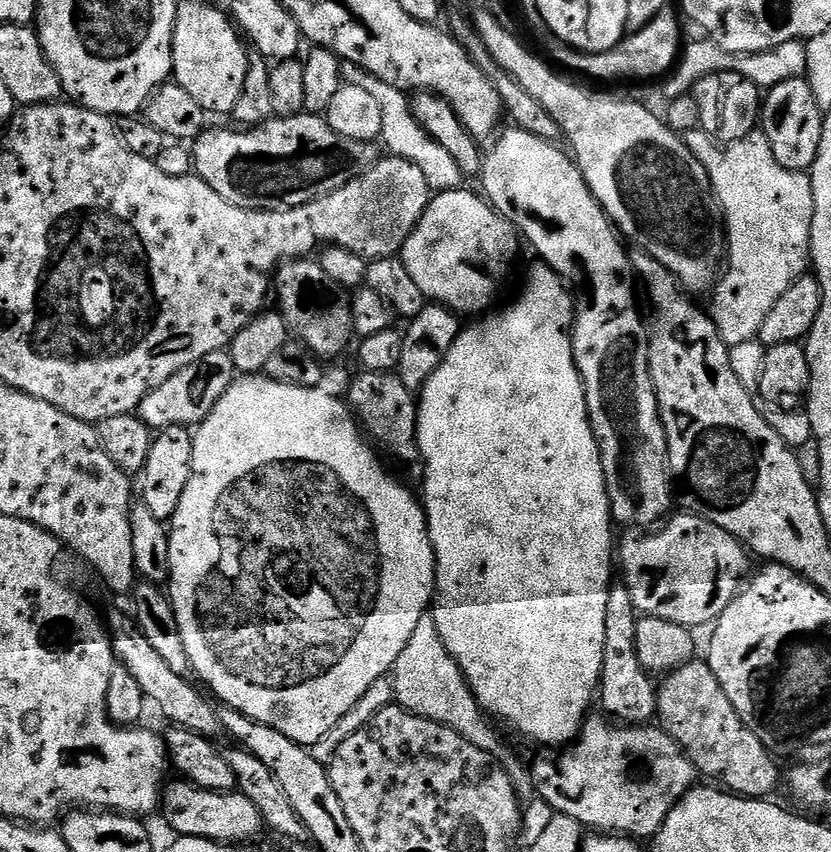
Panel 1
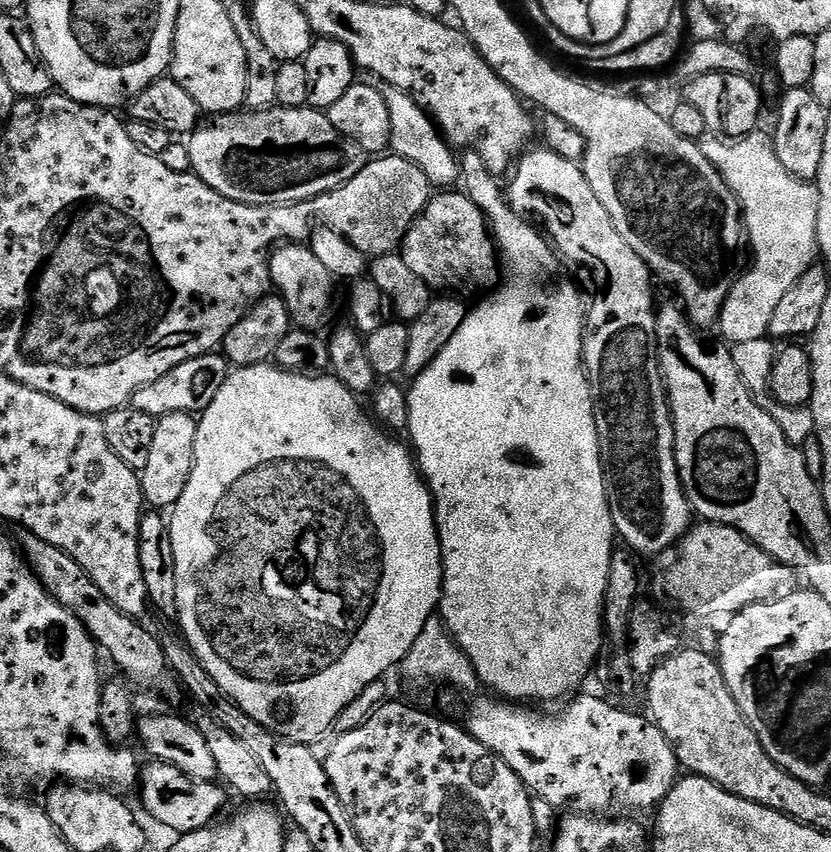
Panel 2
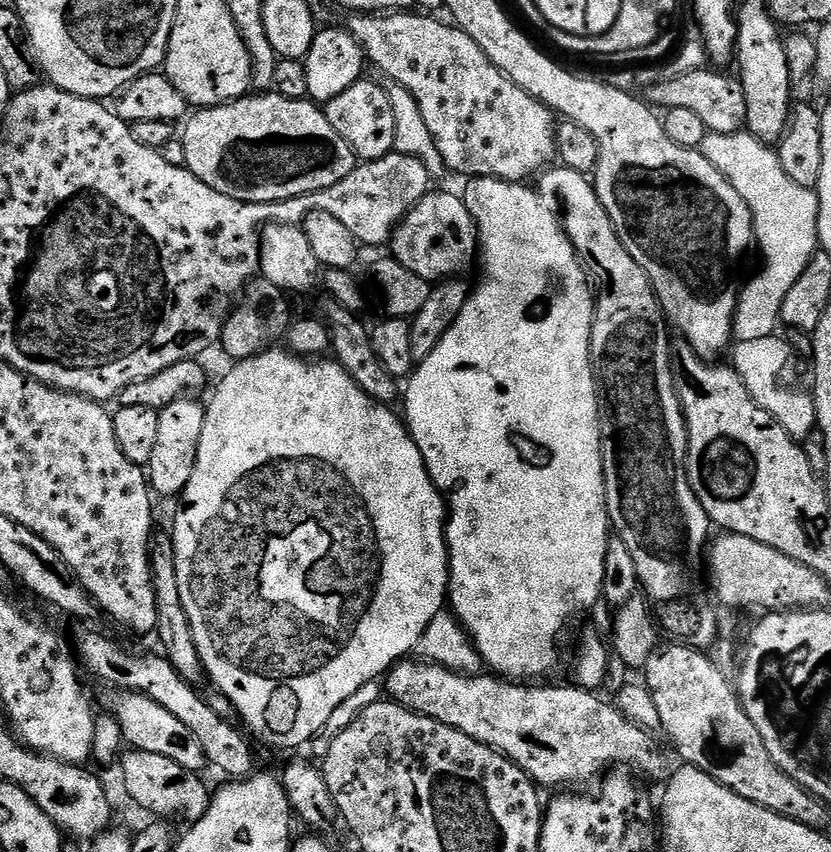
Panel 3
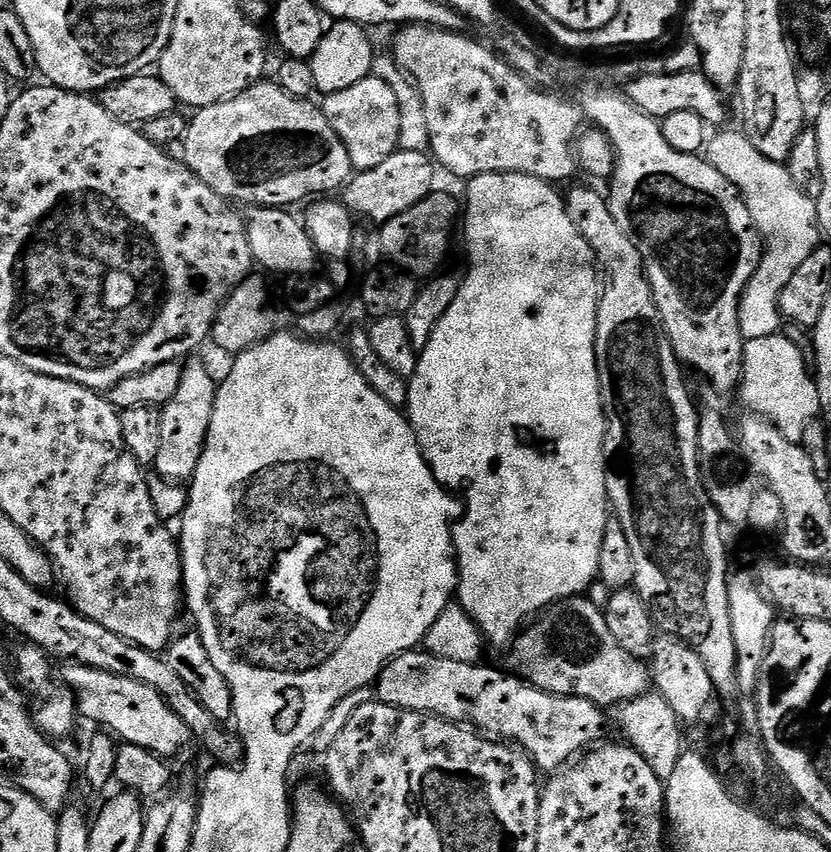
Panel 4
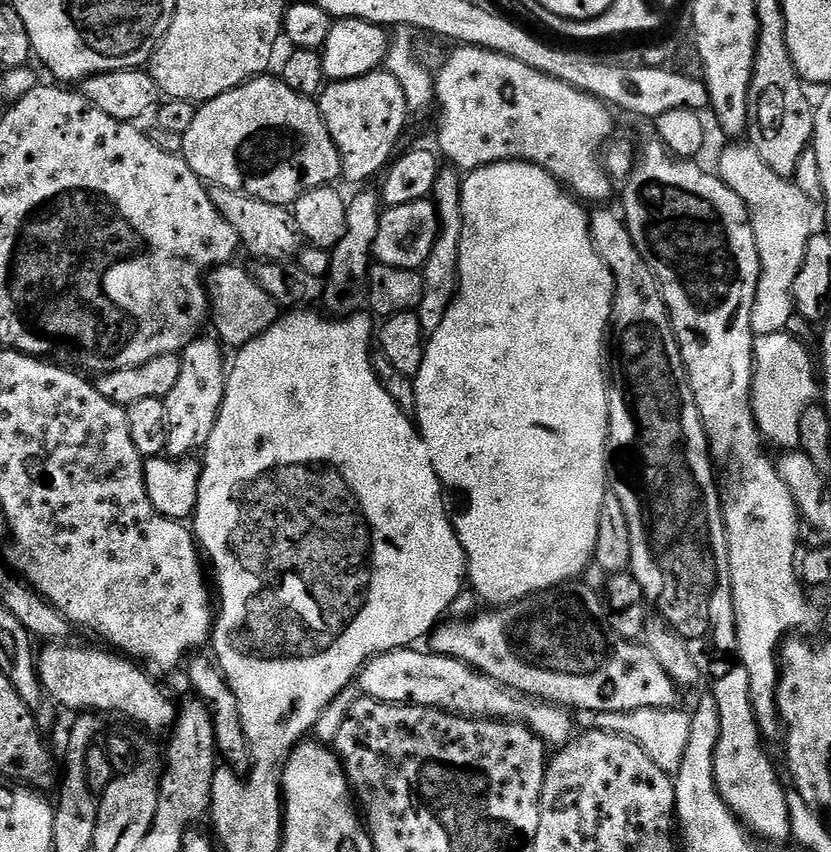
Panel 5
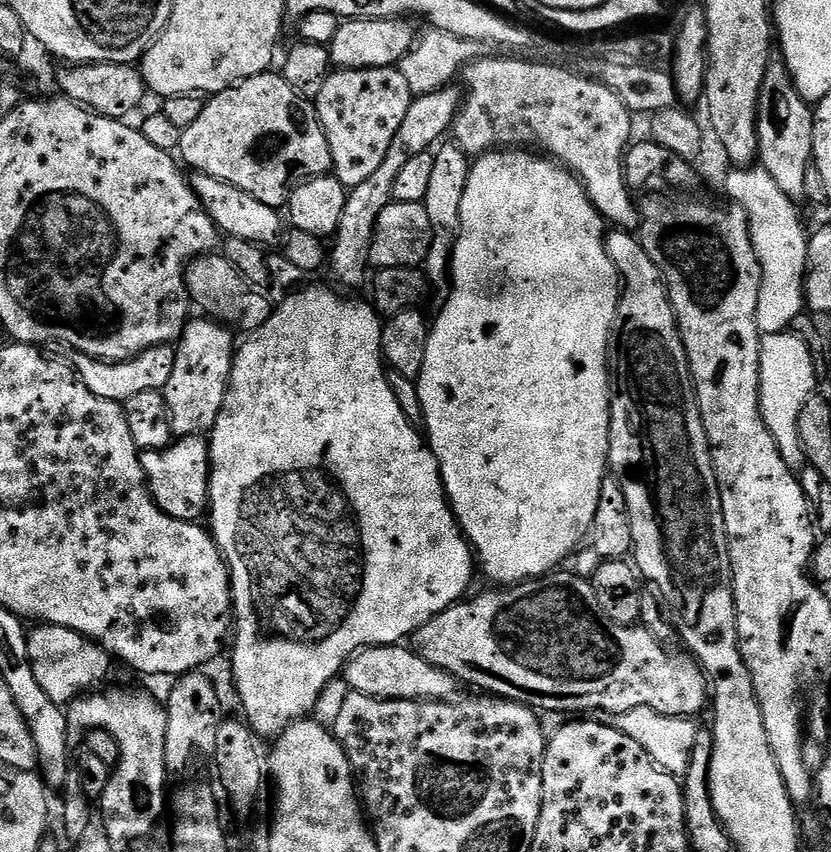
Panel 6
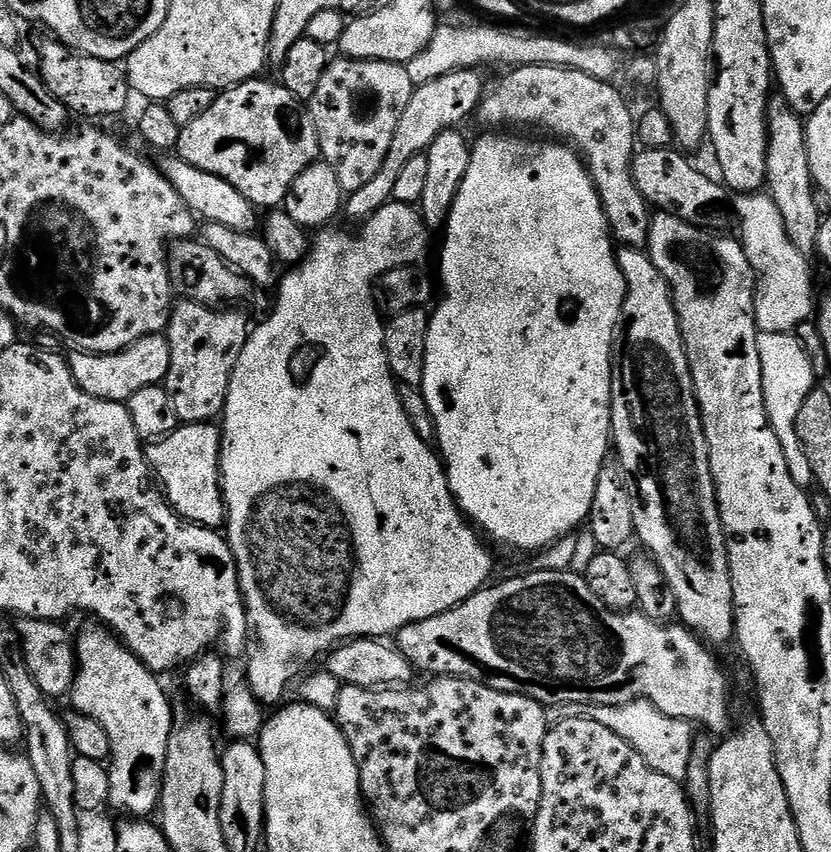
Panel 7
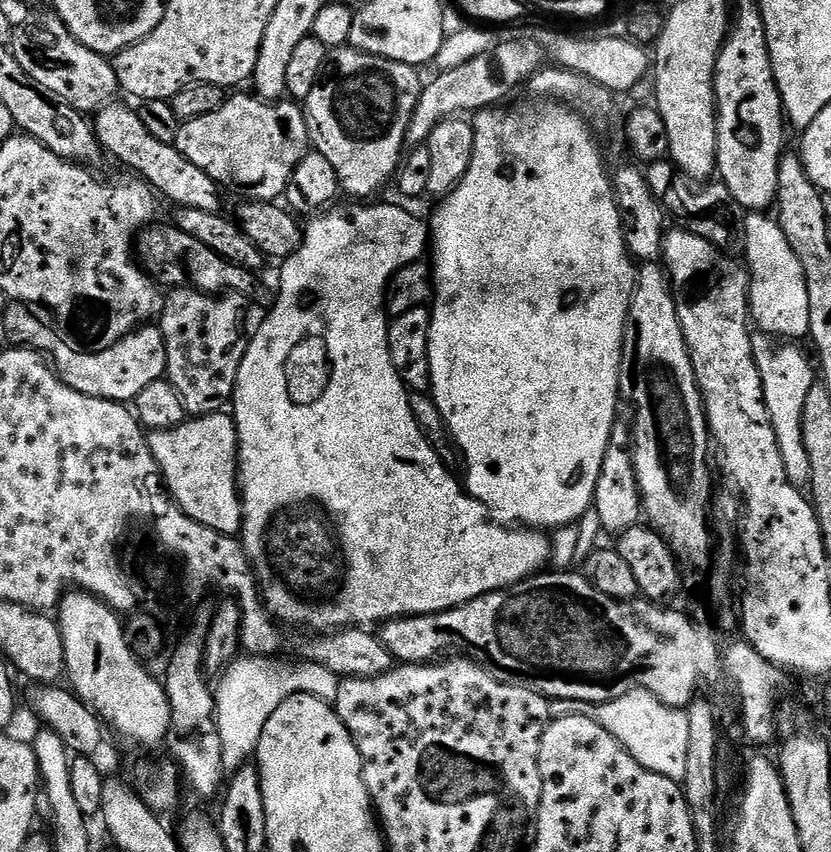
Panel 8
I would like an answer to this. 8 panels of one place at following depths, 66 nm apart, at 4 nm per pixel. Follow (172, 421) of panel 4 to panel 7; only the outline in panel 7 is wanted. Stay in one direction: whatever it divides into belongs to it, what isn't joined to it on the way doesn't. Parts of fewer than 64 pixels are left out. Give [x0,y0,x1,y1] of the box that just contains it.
[163,299,250,424]

